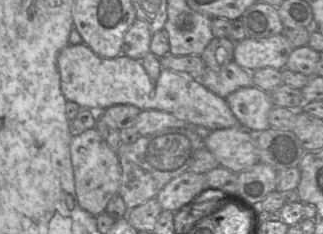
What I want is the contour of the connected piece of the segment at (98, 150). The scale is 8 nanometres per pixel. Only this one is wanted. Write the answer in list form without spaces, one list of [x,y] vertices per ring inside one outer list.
[[[95,127],[72,134],[70,153],[78,203],[82,209],[97,217],[106,211],[111,198],[119,192],[121,164],[118,154]]]

